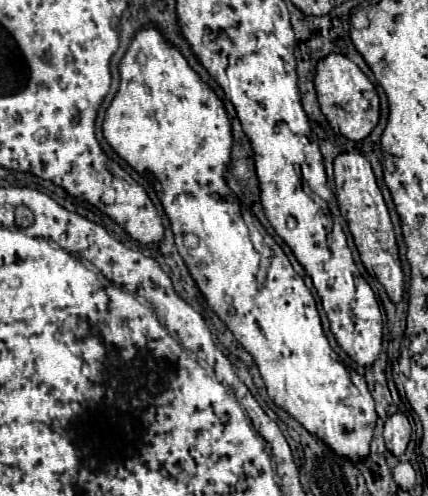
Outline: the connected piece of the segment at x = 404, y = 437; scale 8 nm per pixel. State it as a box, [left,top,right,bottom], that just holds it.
[383,412,411,456]

